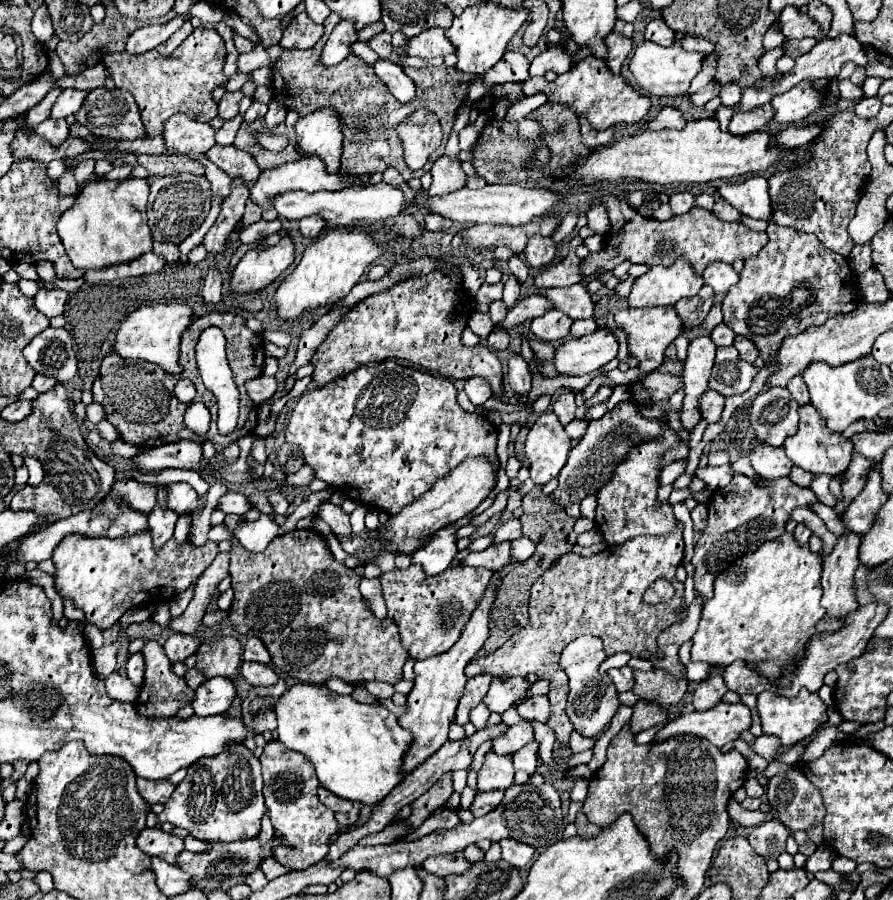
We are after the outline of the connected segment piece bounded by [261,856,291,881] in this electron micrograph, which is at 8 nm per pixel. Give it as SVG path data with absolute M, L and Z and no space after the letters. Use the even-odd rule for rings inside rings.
M272 856L264 860L261 865L261 869L268 881L291 872L287 867L279 864L279 862L277 862Z

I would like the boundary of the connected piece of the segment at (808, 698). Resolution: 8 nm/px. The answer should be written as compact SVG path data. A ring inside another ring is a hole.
M761 692L757 696L757 710L763 726L763 734L777 736L781 740L783 748L789 748L809 736L813 736L821 724L827 722L827 706L815 692L799 692L793 698L785 698L779 692Z

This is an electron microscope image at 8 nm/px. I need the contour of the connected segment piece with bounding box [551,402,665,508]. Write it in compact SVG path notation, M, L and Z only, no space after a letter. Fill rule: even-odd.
M631 402L617 404L615 410L611 410L603 418L593 420L589 424L579 446L569 452L569 460L559 474L559 488L551 496L565 508L569 502L581 502L587 494L595 494L601 488L601 484L609 482L613 468L621 464L627 452L643 440L659 438L663 426L665 426L665 420L649 420L641 416L639 408Z

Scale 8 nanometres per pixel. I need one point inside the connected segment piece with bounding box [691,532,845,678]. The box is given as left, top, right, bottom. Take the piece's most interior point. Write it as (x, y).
(764, 608)

